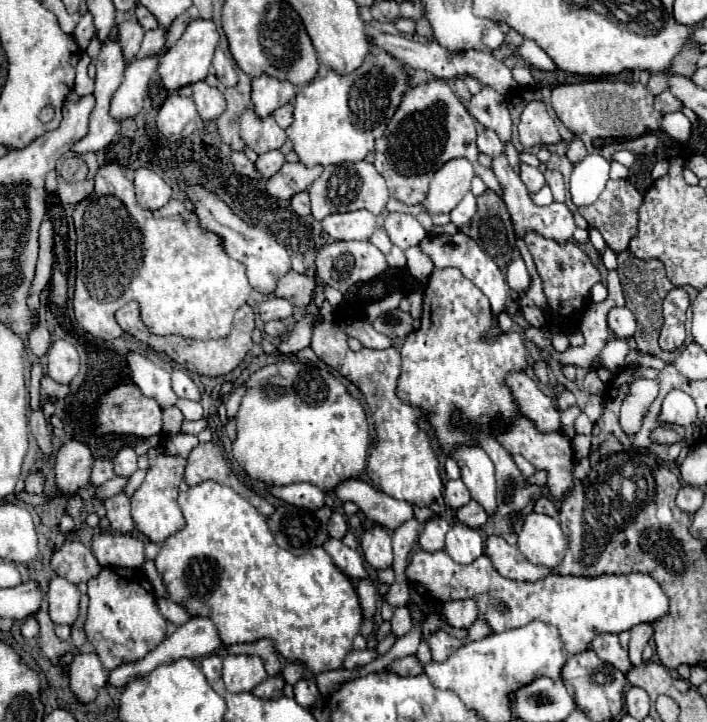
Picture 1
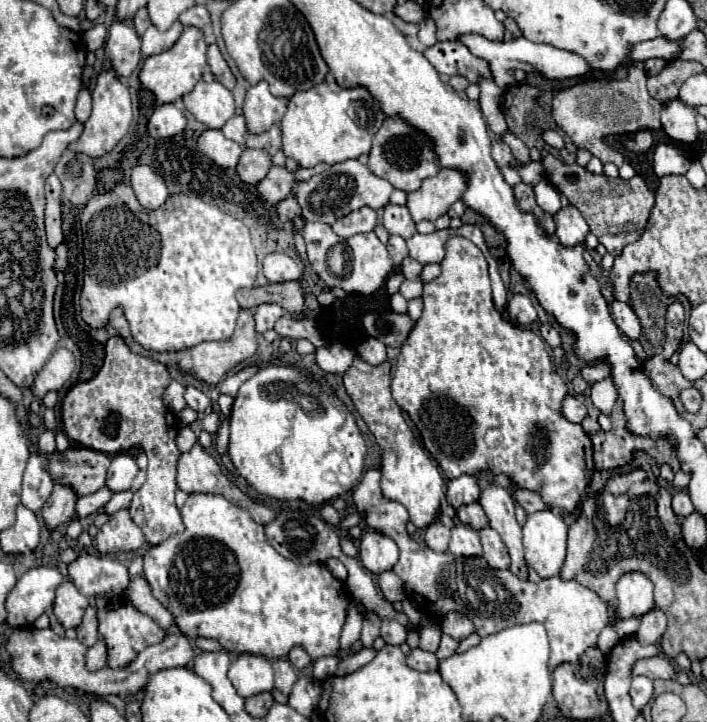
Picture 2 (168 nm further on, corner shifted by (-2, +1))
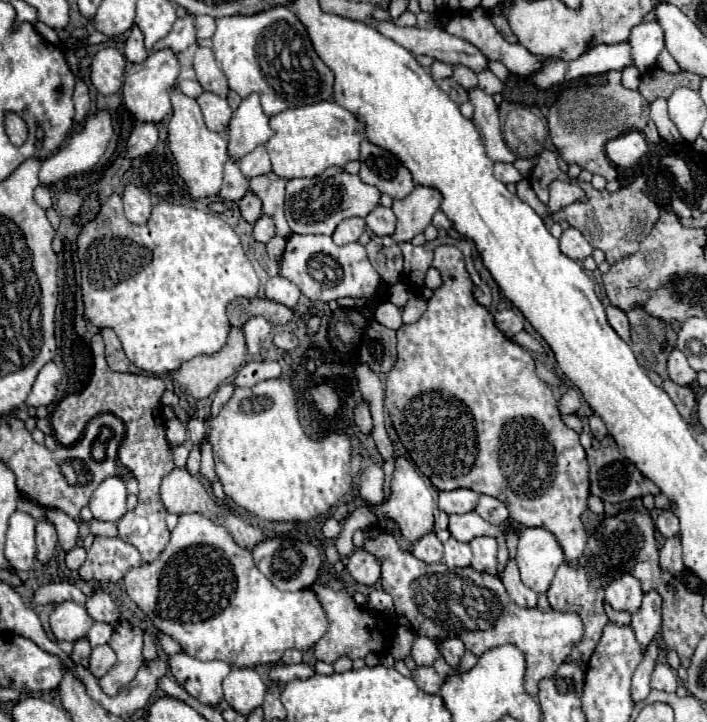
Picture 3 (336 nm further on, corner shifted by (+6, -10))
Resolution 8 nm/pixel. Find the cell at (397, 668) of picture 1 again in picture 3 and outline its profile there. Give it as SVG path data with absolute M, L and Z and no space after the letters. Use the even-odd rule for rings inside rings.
M419 666L413 670L413 680L415 684L427 692L427 694L437 694L441 690L441 678L431 666Z

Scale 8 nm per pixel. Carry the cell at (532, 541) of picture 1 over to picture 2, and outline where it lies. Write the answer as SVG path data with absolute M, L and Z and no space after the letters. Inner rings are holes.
M545 509L527 517L523 525L523 547L525 547L525 561L533 567L539 577L553 577L559 575L563 561L565 561L565 547L567 547L567 523L563 517L555 515L553 511Z

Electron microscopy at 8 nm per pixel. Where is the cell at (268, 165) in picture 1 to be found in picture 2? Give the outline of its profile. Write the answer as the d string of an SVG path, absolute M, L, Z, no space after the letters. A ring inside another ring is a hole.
M245 149L239 159L237 173L245 183L257 185L269 173L273 165L271 161L273 161L273 155L269 155L265 149Z

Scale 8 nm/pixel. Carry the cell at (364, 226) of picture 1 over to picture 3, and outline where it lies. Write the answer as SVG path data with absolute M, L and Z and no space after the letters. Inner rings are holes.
M347 218L343 220L337 230L333 232L333 242L337 246L343 246L343 244L349 244L349 242L357 242L359 236L363 234L365 230L365 220L363 218Z

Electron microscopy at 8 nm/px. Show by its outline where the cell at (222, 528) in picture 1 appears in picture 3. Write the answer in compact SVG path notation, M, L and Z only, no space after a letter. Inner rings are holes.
M181 514L161 556L151 564L129 570L123 580L129 598L155 624L155 628L175 638L181 648L197 660L225 660L233 666L277 664L285 650L311 650L327 632L327 616L311 590L277 590L257 570L247 548L237 546L225 528L199 514Z

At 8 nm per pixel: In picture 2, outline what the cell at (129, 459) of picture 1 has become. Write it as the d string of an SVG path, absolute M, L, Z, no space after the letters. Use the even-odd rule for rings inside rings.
M121 453L113 459L111 467L109 467L109 473L107 473L107 487L117 493L117 491L125 491L131 487L135 475L137 475L137 463L131 455L127 453Z

